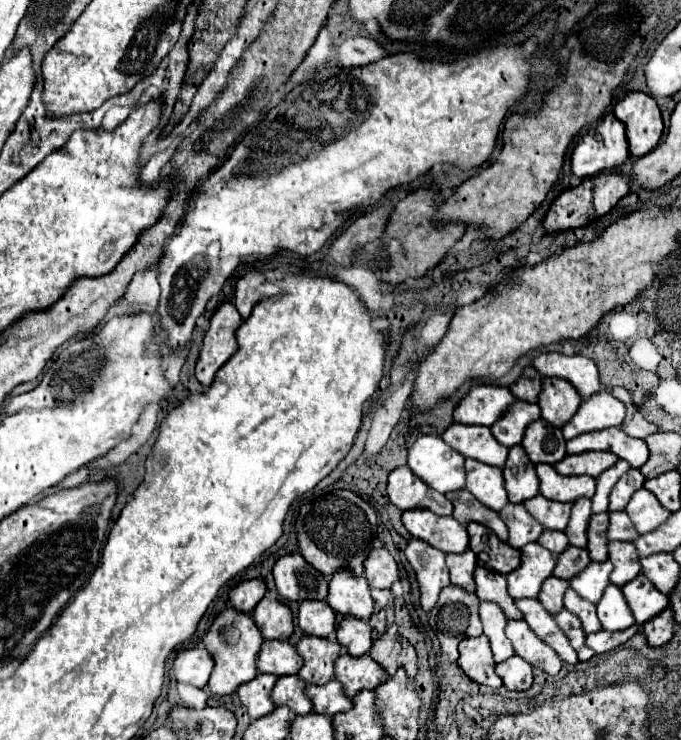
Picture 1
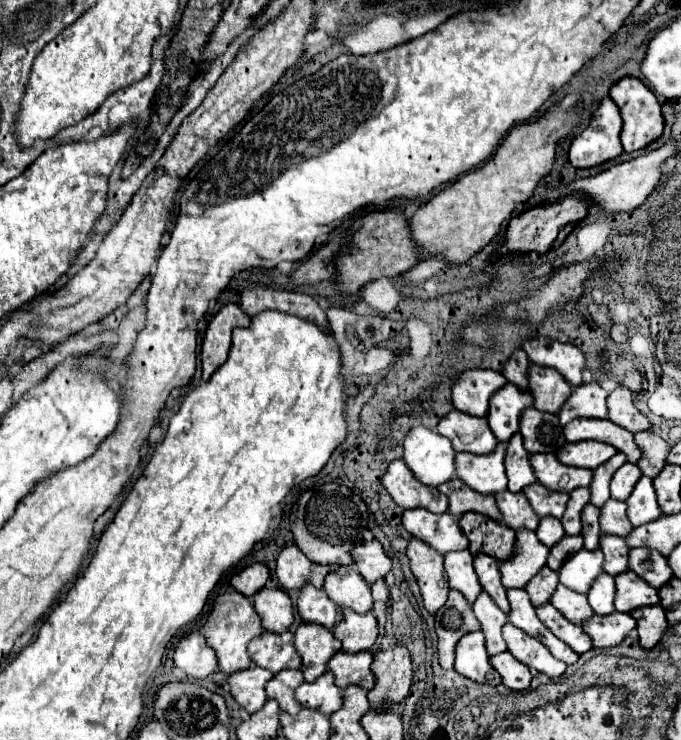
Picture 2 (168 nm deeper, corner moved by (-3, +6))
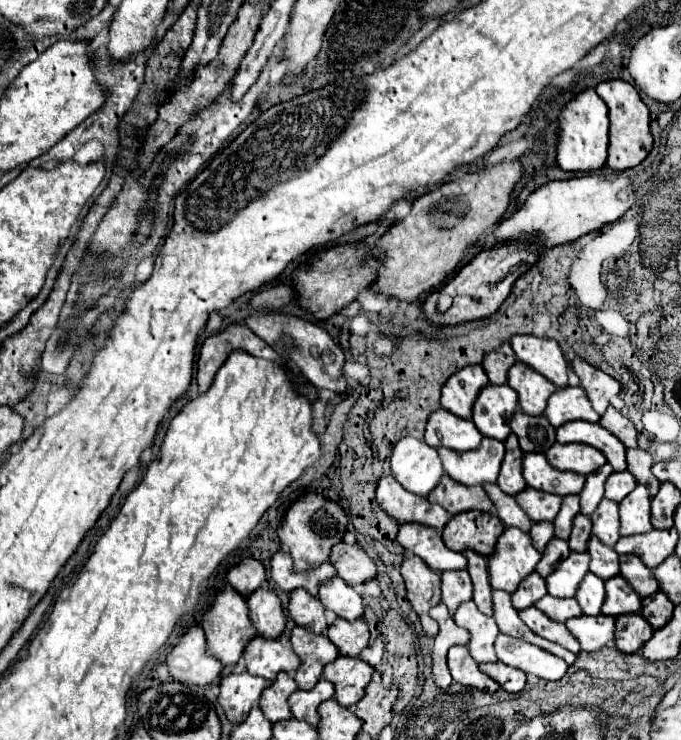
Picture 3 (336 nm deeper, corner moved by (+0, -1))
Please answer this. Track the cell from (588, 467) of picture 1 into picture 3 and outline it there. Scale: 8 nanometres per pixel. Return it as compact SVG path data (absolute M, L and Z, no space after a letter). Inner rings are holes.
M555 443L545 455L555 469L573 471L579 475L589 475L607 461L601 451L583 443L571 443L571 445Z

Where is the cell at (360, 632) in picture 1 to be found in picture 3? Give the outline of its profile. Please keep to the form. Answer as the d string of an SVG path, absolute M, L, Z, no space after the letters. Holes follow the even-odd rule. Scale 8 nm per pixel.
M337 619L333 625L329 625L327 637L329 637L329 641L335 643L335 647L343 655L359 657L359 653L369 643L369 627L363 619L357 619L357 621Z

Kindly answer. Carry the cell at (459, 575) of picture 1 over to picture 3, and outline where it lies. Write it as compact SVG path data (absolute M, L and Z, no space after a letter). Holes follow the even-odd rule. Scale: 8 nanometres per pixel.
M445 571L441 575L441 601L449 609L449 615L455 609L473 597L473 585L467 571Z

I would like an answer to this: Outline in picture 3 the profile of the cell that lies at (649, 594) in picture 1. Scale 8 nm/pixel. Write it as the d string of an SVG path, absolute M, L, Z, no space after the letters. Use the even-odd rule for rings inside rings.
M615 575L609 581L605 581L605 603L601 607L601 613L617 617L639 611L641 611L641 597L621 575Z

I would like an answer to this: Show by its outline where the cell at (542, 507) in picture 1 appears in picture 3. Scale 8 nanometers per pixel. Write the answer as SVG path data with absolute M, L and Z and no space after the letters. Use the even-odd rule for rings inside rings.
M523 489L515 495L519 507L531 517L531 521L553 521L561 507L561 497L553 493L543 493L537 489Z

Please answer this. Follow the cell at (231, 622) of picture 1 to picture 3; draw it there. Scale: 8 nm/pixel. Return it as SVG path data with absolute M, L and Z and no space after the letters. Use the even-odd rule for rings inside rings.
M225 585L213 605L203 613L203 619L201 619L201 625L205 629L205 637L207 637L207 645L209 645L209 655L221 659L223 665L235 665L241 655L243 655L243 649L245 645L257 635L251 619L249 619L249 611L247 611L247 601L229 585Z

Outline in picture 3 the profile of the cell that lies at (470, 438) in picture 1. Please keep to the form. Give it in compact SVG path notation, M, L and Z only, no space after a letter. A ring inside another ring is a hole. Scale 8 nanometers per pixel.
M445 409L429 415L425 429L425 443L431 447L449 447L453 451L471 451L479 447L483 435L469 419L461 419Z

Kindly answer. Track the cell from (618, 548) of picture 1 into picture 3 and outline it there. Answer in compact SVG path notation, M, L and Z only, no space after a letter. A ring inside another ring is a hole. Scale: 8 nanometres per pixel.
M591 535L589 543L587 543L587 553L591 555L589 571L593 571L603 581L607 581L619 573L619 555L615 553L613 547L603 545L595 535Z

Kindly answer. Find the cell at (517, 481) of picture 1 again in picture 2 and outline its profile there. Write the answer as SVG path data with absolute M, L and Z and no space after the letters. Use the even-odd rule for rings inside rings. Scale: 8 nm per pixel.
M514 434L506 448L506 476L508 476L508 490L522 492L522 488L536 482L534 470L530 466L530 454L522 446L522 436Z

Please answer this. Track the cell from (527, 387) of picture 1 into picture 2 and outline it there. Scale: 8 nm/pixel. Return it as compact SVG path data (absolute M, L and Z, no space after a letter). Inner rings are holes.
M516 350L510 356L510 360L506 362L502 374L504 374L504 378L510 384L514 384L514 386L518 386L522 390L530 390L528 388L528 368L530 368L530 360L528 360L526 352L524 350Z

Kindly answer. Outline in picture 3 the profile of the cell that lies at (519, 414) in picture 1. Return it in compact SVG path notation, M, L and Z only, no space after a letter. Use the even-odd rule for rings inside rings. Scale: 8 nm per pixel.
M485 385L473 403L473 423L493 439L505 441L511 433L511 415L517 409L517 393L509 385Z

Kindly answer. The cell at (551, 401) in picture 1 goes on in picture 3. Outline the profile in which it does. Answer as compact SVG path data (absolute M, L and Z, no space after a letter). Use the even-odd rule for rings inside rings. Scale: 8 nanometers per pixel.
M521 361L509 369L507 385L517 391L517 405L527 415L543 415L547 399L555 391L555 385L551 381Z

